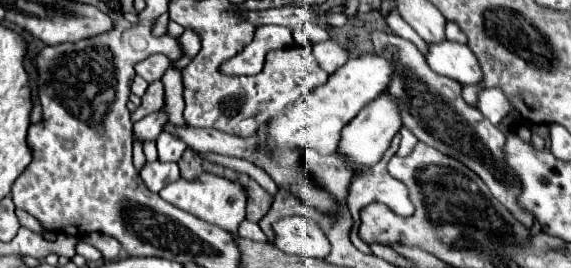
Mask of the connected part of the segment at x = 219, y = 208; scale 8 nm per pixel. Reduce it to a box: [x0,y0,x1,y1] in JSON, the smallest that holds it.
[159,174,247,234]

